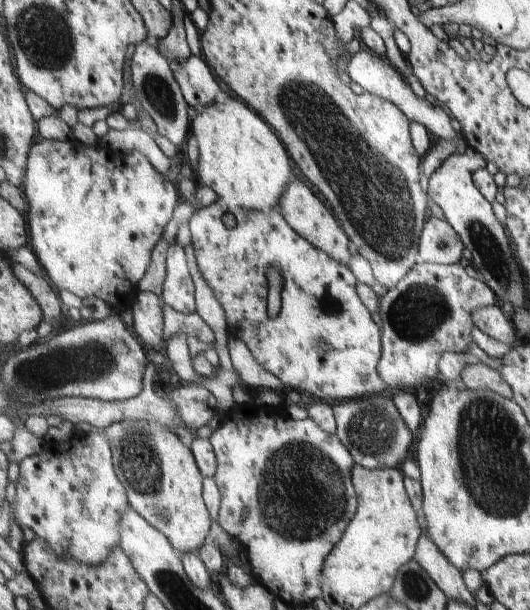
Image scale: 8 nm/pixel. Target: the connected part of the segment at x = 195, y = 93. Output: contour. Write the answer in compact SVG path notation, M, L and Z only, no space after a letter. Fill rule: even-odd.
M191 55L185 62L172 64L175 78L192 107L201 107L223 98L221 86L203 55Z

